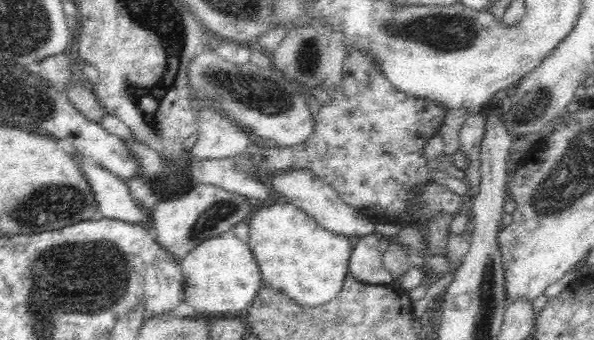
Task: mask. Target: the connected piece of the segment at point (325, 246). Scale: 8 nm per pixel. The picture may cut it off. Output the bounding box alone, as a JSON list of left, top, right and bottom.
[247,202,354,307]

